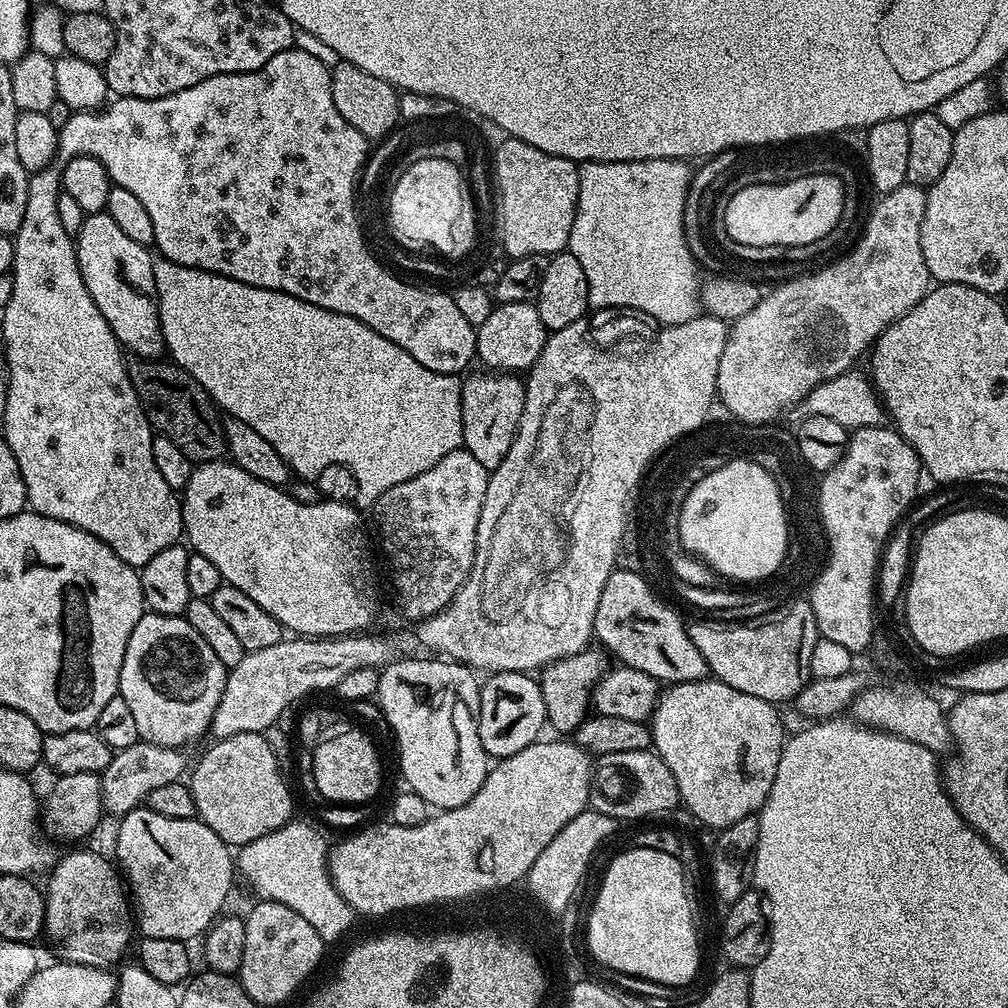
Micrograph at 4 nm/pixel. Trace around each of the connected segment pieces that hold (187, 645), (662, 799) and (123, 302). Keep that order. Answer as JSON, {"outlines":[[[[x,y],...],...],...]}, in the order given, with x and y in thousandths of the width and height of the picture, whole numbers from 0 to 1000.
{"outlines":[[[[147,605],[137,617],[137,621],[133,621],[129,637],[125,637],[117,689],[125,692],[142,737],[182,743],[183,738],[190,737],[194,731],[209,723],[210,709],[212,704],[216,704],[220,685],[226,676],[226,668],[227,664],[222,663],[220,657],[216,657],[212,645],[204,641],[196,625],[192,625],[192,621],[188,621],[188,617],[182,611],[162,611]]],[[[650,745],[622,746],[621,748],[601,748],[590,751],[587,764],[587,776],[583,779],[583,797],[586,805],[601,808],[606,813],[635,813],[638,810],[651,810],[654,806],[663,806],[675,798],[675,785],[665,768],[665,760],[657,756]]],[[[106,209],[92,210],[84,213],[79,229],[74,231],[73,245],[75,255],[77,256],[77,264],[81,268],[81,276],[85,280],[85,288],[89,288],[89,296],[93,296],[93,304],[97,304],[97,308],[101,308],[101,315],[105,315],[105,319],[109,323],[109,327],[115,333],[115,337],[119,341],[120,346],[126,347],[135,355],[159,355],[164,352],[163,336],[161,335],[161,327],[159,326],[159,309],[157,308],[157,300],[155,299],[155,285],[153,284],[153,268],[151,267],[152,251],[147,250],[148,247],[144,243],[132,240],[125,232],[121,232],[120,226],[113,221],[113,216],[107,214]]]]}

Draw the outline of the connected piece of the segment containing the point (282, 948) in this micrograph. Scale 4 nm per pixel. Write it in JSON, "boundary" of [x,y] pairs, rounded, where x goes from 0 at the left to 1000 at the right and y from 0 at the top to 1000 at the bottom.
{"boundary":[[[258,893],[254,895],[247,905],[242,909],[242,918],[244,919],[244,943],[240,945],[240,958],[236,965],[236,971],[244,986],[255,998],[262,996],[278,996],[281,992],[286,992],[298,980],[298,975],[313,962],[317,956],[317,951],[321,948],[323,935],[300,911],[300,907],[295,907],[293,903],[288,903],[288,899],[280,899],[280,895],[275,893]]]}

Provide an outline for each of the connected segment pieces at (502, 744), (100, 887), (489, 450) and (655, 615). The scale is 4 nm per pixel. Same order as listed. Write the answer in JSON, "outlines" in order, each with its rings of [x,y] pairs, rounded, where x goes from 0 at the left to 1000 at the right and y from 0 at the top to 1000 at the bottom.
{"outlines":[[[[490,667],[476,680],[476,711],[474,712],[474,728],[478,732],[478,740],[485,751],[499,752],[514,748],[514,744],[522,744],[522,740],[537,733],[539,722],[542,722],[542,696],[538,692],[535,674],[523,667]]],[[[71,845],[68,849],[61,848],[57,852],[54,860],[51,862],[50,868],[47,870],[48,881],[44,885],[44,923],[43,928],[49,929],[52,933],[57,933],[60,936],[60,940],[64,944],[64,948],[68,953],[74,956],[92,956],[94,960],[101,960],[104,958],[111,958],[111,955],[122,946],[127,940],[127,936],[131,933],[131,925],[133,929],[133,909],[129,904],[129,893],[125,888],[125,877],[117,868],[117,861],[110,852],[107,853],[103,849],[98,849],[95,845]]],[[[476,367],[473,373],[457,380],[458,443],[470,450],[482,465],[493,464],[510,438],[520,406],[520,382],[521,378],[515,372],[487,367]]],[[[608,564],[605,573],[601,575],[597,592],[594,593],[588,630],[614,654],[612,656],[616,660],[645,669],[654,678],[676,679],[696,675],[703,670],[702,659],[685,633],[680,616],[677,617],[672,607],[655,595],[645,585],[644,579],[627,565]]]]}

